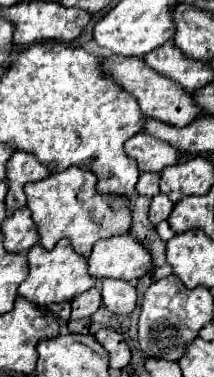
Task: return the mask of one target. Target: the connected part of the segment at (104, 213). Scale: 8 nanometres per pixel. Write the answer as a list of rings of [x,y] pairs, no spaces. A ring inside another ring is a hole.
[[[70,166],[62,172],[50,174],[44,180],[26,184],[24,192],[28,198],[28,208],[32,210],[40,244],[48,250],[52,250],[60,238],[68,238],[80,256],[88,256],[98,240],[126,234],[130,228],[130,202],[120,196],[96,192],[96,176],[88,170]]]

